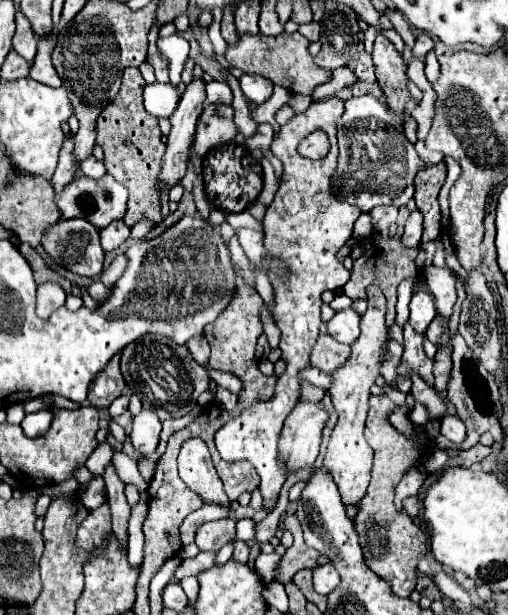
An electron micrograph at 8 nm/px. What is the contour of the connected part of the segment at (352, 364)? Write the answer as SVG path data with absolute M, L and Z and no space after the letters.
M379 286L367 288L367 312L361 316L361 334L351 346L351 356L339 372L333 372L333 386L329 388L333 406L339 414L337 424L331 430L331 438L327 444L327 454L323 460L323 470L331 474L333 482L339 486L341 498L345 506L357 506L359 500L365 496L365 490L371 480L371 464L373 464L373 452L363 436L365 430L365 418L369 410L369 388L375 384L375 378L379 374L381 356L385 350L385 342L389 336L389 330L385 326L385 296Z

